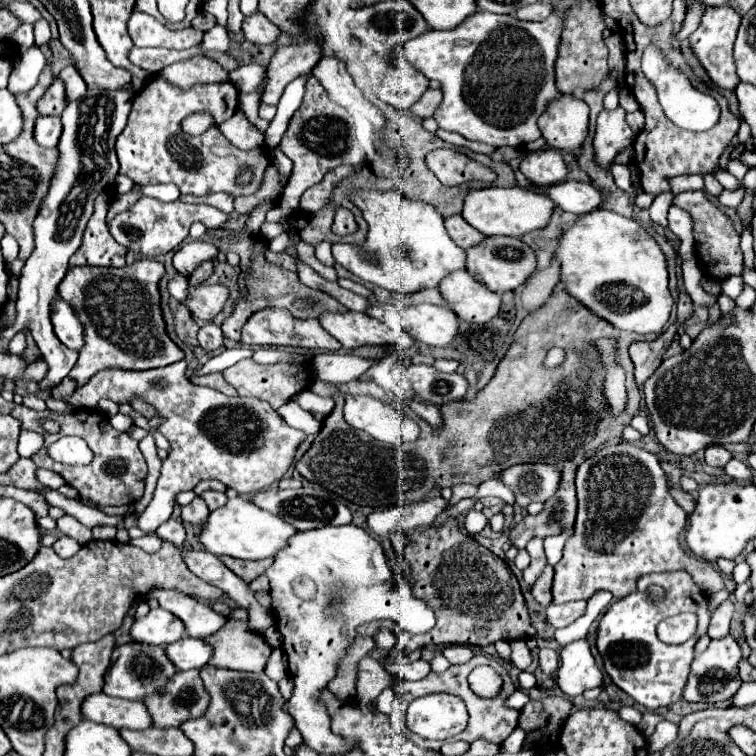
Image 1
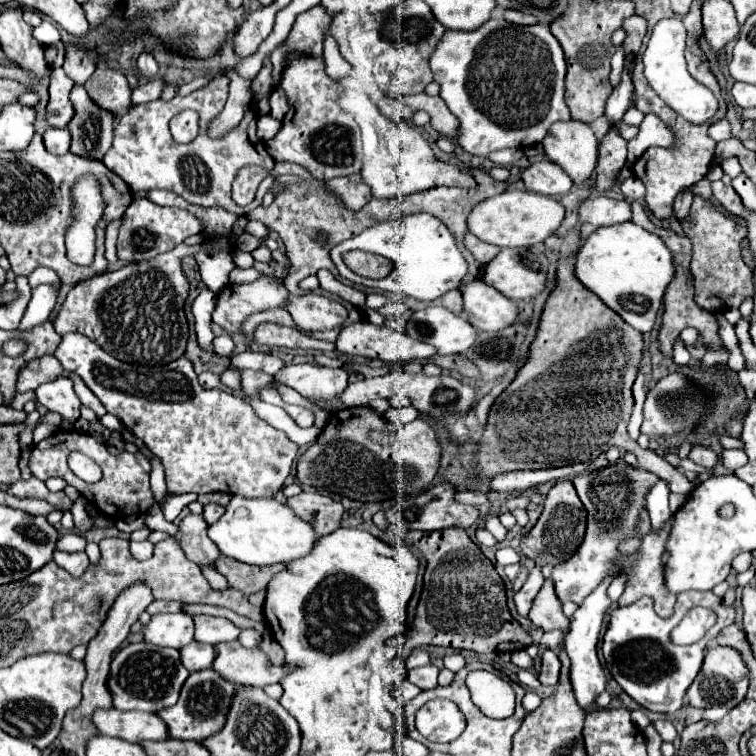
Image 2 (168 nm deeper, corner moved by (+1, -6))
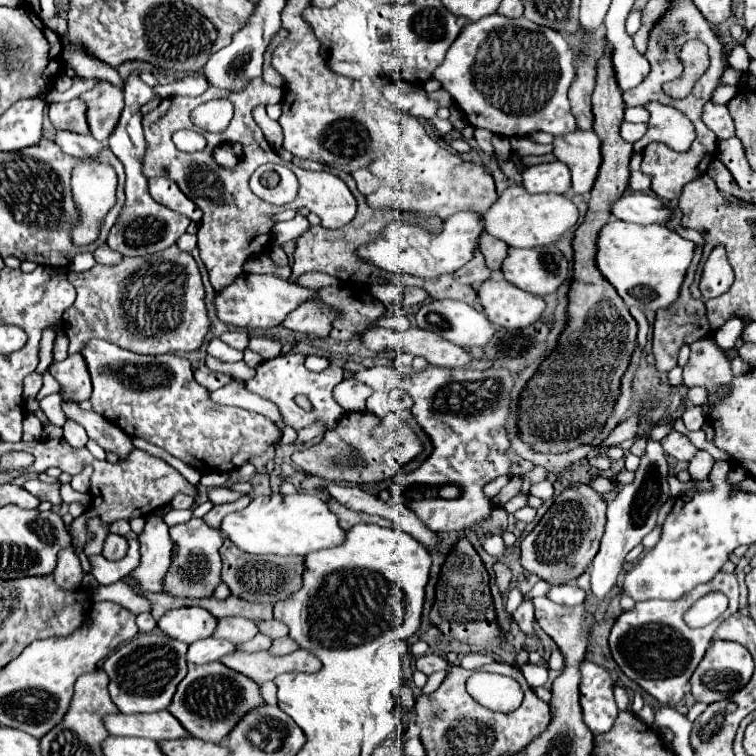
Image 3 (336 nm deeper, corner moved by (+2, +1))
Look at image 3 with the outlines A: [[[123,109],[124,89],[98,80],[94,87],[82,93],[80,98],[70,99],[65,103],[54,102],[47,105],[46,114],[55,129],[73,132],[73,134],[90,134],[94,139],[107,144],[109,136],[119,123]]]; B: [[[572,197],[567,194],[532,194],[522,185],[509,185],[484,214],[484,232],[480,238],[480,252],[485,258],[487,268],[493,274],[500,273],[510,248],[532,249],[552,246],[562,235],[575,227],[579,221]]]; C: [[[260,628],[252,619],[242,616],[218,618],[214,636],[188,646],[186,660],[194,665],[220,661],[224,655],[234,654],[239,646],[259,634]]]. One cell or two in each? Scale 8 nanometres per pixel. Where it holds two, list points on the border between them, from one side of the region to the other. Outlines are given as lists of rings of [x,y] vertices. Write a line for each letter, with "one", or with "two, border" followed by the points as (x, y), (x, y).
A: two, border (81, 98), (86, 106), (85, 114), (90, 133)
B: two, border (484, 232), (488, 232), (503, 240), (509, 248)
C: two, border (213, 636), (224, 638), (233, 642), (238, 647)

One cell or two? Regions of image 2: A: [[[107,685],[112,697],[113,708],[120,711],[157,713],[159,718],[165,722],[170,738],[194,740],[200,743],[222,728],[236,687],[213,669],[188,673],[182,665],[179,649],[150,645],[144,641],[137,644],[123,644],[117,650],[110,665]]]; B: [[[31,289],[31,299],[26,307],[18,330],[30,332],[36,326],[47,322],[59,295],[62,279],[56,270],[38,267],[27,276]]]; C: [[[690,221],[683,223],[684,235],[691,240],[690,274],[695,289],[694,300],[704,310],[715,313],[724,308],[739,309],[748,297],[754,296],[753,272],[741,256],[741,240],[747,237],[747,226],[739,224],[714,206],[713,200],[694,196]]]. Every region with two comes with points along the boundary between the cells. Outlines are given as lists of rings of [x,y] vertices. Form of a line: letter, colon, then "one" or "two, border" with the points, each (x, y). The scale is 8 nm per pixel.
A: two, border (189, 673), (179, 689), (175, 702), (156, 712)
B: two, border (58, 289), (50, 284), (40, 284), (31, 290)
C: one

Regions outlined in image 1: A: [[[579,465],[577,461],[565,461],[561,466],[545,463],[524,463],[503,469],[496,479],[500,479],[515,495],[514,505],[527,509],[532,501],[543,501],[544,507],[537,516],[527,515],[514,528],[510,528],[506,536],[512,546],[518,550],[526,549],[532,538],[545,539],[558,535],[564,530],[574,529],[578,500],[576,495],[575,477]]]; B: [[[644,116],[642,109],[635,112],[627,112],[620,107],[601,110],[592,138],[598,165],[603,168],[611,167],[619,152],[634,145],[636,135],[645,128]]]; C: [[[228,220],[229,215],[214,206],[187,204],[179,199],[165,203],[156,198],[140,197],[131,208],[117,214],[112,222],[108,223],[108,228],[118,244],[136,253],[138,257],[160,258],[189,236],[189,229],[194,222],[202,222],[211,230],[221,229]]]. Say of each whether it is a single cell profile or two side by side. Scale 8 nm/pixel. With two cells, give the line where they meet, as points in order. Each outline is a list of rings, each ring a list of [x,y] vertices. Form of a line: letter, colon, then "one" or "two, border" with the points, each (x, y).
A: two, border (560, 466), (560, 479), (557, 489), (548, 500), (543, 501)
B: two, border (627, 112), (624, 120), (636, 134)
C: one

